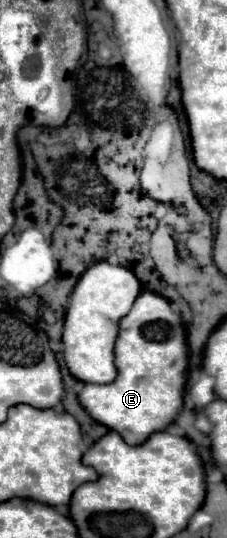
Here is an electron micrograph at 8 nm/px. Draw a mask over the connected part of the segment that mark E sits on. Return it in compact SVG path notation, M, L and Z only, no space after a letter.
M143 290L131 312L119 320L115 368L117 376L111 384L83 384L77 398L93 420L119 432L127 444L141 444L149 434L165 430L183 404L187 370L185 324L163 296Z

